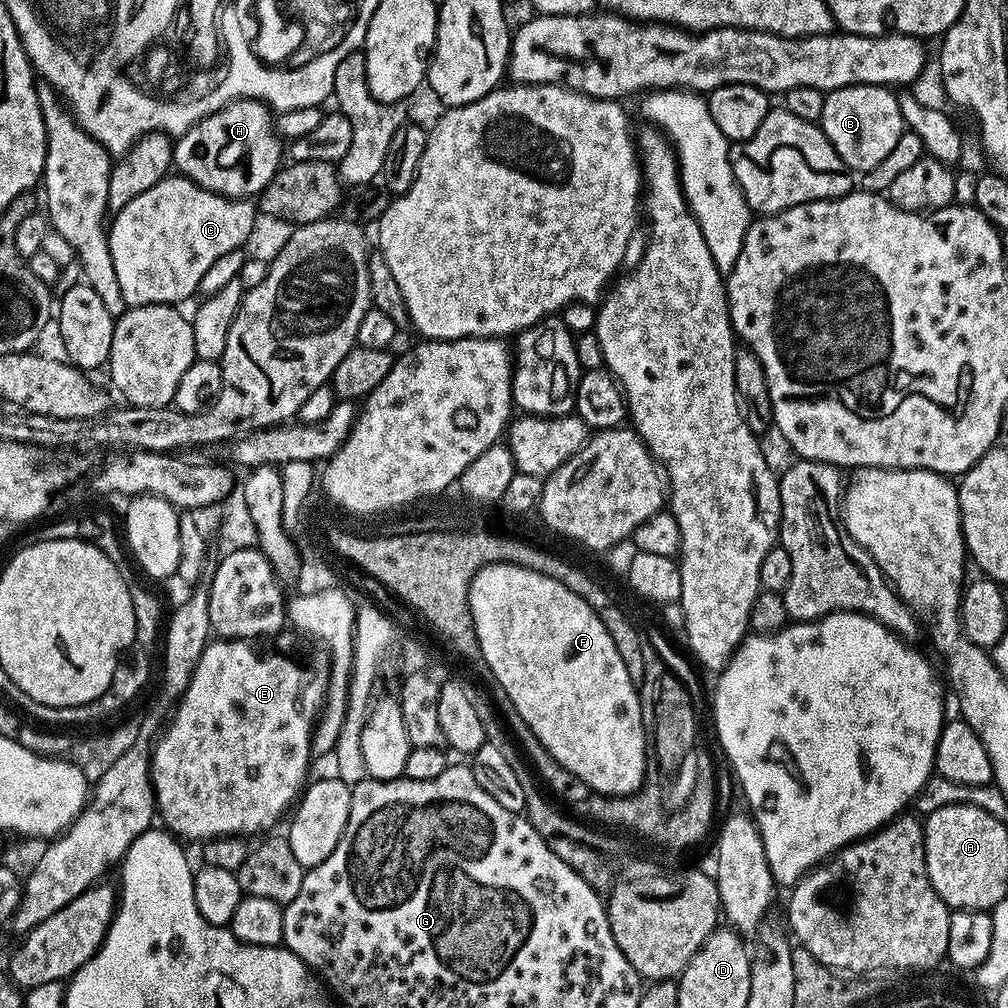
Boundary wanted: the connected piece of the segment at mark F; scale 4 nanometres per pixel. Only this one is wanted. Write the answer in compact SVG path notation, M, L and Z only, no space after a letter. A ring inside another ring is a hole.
M485 564L478 569L468 585L468 609L472 615L472 629L480 643L480 655L483 656L490 670L493 671L495 683L500 684L510 696L510 702L522 714L526 726L546 746L546 750L553 756L562 768L570 770L572 776L577 776L593 793L600 793L604 796L629 796L639 791L644 782L644 773L650 768L650 742L646 737L644 719L640 709L640 693L637 685L626 674L626 662L622 662L622 654L618 654L618 646L614 646L614 638L606 634L606 626L594 614L594 610L578 594L574 594L572 588L562 586L554 578L550 578L541 572L535 572L529 568L523 568L520 564Z

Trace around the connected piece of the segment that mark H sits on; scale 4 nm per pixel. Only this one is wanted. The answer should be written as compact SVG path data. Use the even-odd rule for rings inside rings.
M255 99L232 100L214 114L202 117L190 129L179 133L172 149L172 163L179 175L188 177L211 192L228 196L231 200L259 197L266 185L276 177L286 156L286 148L276 128L273 109Z

